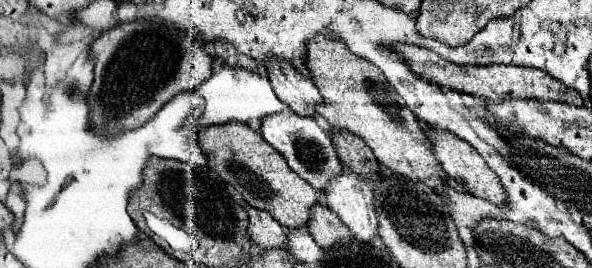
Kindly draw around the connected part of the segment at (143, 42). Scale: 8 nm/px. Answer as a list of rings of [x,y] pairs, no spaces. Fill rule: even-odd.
[[[134,20],[120,22],[114,28],[102,32],[92,44],[92,54],[96,58],[94,66],[94,84],[88,96],[92,106],[90,122],[100,134],[112,134],[118,130],[128,130],[150,120],[168,100],[172,100],[180,92],[194,90],[202,84],[202,80],[212,74],[212,56],[206,52],[206,42],[200,38],[192,38],[188,30],[168,28],[166,24],[156,24],[156,20]]]

